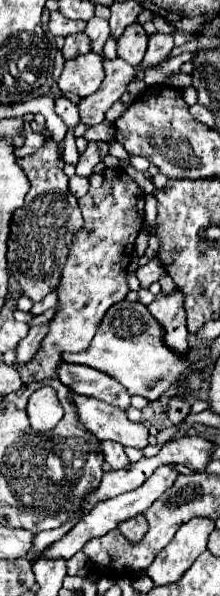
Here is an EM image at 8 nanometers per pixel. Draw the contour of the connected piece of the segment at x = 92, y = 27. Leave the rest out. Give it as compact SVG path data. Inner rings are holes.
M92 17L86 27L86 35L92 39L92 51L102 51L104 41L110 37L110 25L102 17Z

